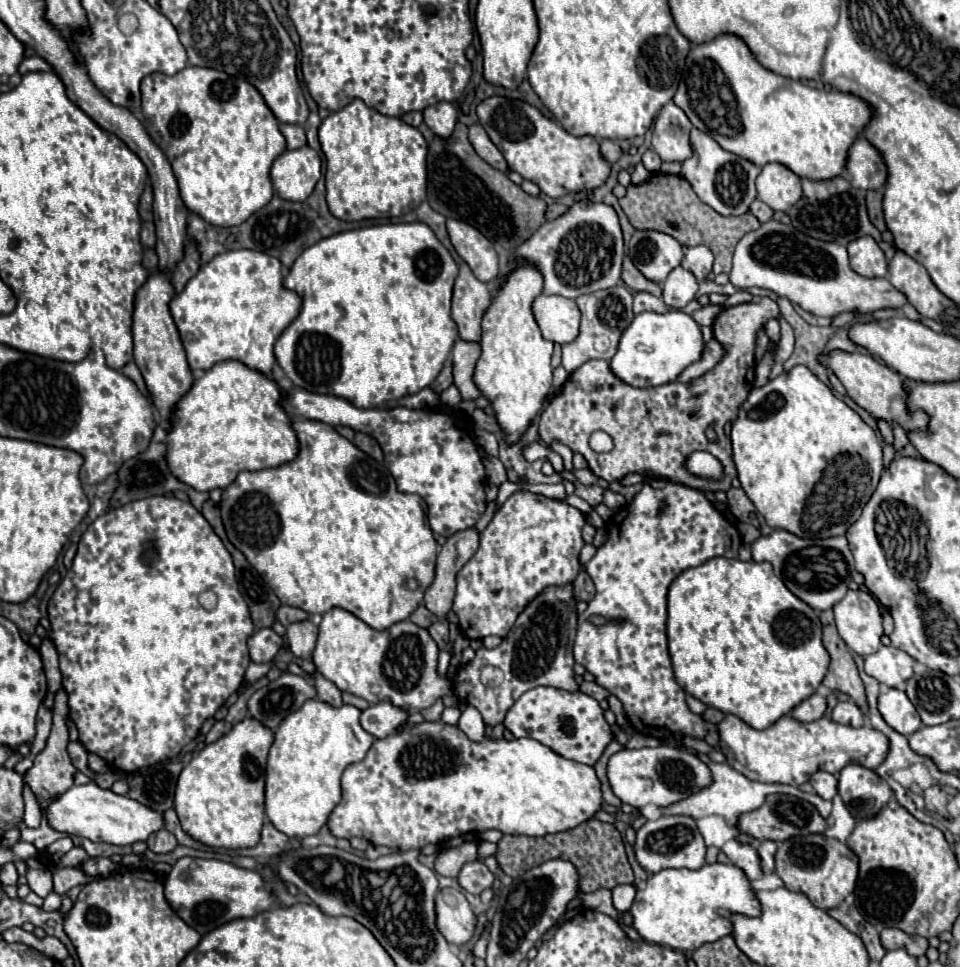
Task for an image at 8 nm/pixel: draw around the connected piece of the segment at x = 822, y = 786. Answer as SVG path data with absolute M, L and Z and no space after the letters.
M817 772L817 774L813 774L811 786L825 800L831 800L837 794L837 778L833 774L829 774L829 772Z

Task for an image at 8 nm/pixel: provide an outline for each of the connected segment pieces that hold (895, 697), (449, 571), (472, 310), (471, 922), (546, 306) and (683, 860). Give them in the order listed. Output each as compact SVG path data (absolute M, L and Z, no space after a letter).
M891 688L887 694L881 694L879 712L883 720L903 736L909 736L921 728L919 714L903 690Z
M469 528L449 536L437 556L435 580L425 592L425 608L431 610L435 616L439 616L439 620L443 622L447 622L447 616L453 606L457 572L477 552L477 546L479 546L479 532Z
M461 264L453 290L451 318L459 328L459 338L465 342L481 342L481 314L489 306L491 292L485 282L477 280L467 264Z
M443 888L437 894L437 928L457 946L473 938L477 916L461 890Z
M541 294L533 302L533 314L543 338L549 342L557 342L563 346L579 336L581 312L569 298Z
M657 818L653 822L645 822L641 830L637 830L635 842L635 858L643 870L649 874L661 872L665 868L689 868L697 870L705 864L705 842L695 826L693 818Z

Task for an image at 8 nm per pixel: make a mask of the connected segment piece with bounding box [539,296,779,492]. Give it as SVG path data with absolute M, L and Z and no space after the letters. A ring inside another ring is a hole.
M761 298L757 304L755 302L743 302L739 306L731 306L731 308L723 308L721 314L715 318L713 324L713 332L715 338L719 342L741 342L741 344L731 344L729 354L707 374L703 374L701 378L693 380L693 382L669 382L657 388L635 388L625 384L623 380L619 380L609 362L607 360L589 360L585 362L581 368L577 368L567 382L563 384L561 392L547 404L547 408L539 414L539 438L543 444L551 446L553 440L561 442L565 446L569 446L573 452L579 452L587 462L589 468L593 470L595 476L613 482L613 480L621 480L623 476L631 474L631 472L649 472L651 476L657 478L667 478L697 490L729 490L731 488L731 480L735 478L735 464L731 460L731 442L723 432L723 426L727 422L735 422L741 404L745 402L749 390L753 388L753 380L755 380L755 360L753 360L753 352L755 352L755 334L757 330L769 320L769 318L777 318L779 316L779 306L775 300L771 298ZM709 424L715 424L715 432L717 432L717 442L709 442L709 438L705 436L705 430ZM597 430L607 432L613 438L613 452L607 454L597 454L589 448L589 436ZM697 452L709 452L713 454L721 464L723 464L723 478L721 480L709 480L703 476L695 476L685 468L685 460Z

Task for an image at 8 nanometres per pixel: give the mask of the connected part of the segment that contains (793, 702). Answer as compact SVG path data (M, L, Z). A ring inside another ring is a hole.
M711 558L701 566L689 568L669 586L667 612L667 640L677 684L703 704L735 714L757 730L765 730L781 716L791 714L797 704L819 688L827 674L831 658L821 644L817 612L787 590L773 574L769 562Z

